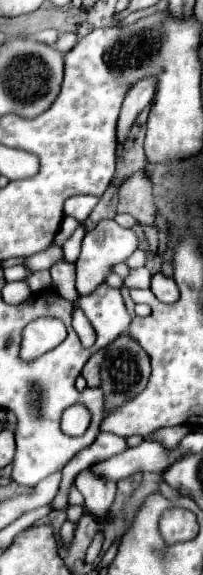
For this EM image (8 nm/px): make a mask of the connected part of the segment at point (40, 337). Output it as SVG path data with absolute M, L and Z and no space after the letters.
M38 318L24 328L20 356L30 362L44 352L56 348L66 338L66 328L56 318Z

